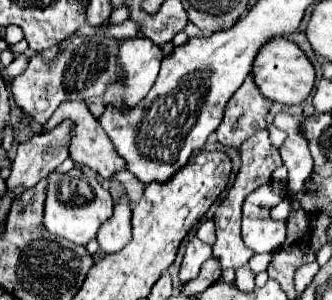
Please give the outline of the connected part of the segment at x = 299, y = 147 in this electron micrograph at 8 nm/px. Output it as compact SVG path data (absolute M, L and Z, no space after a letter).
M278 112L274 116L274 126L287 133L287 138L282 144L282 148L279 148L279 152L282 154L284 166L288 168L288 174L290 174L288 192L296 194L302 190L304 182L312 174L312 156L310 156L306 140L300 134L300 120L298 118Z

